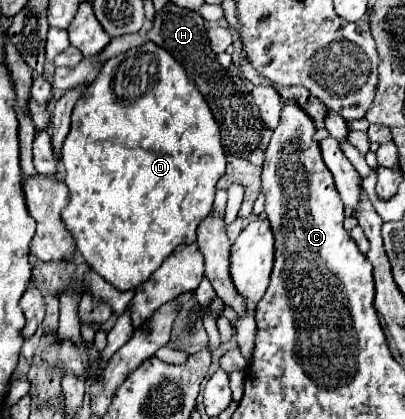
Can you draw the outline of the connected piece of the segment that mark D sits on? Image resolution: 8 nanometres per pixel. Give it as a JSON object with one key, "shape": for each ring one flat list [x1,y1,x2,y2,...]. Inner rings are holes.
{"shape":[[145,42,137,48,129,48,127,52,109,58,101,66,101,72,85,88,85,92,81,94,81,98,77,100,77,104,73,108,71,130,69,130,65,144,61,148,61,162,65,166,65,180,63,182,69,188,69,204,61,212,61,218,67,226,67,230,73,234,77,250,81,252,85,262,99,276,103,276,107,282,111,282,115,288,123,288,123,290,135,288,141,282,145,282,179,244,195,242,197,226,203,218,207,218,207,214,211,210,211,204,215,198,215,184,225,174,225,152,223,152,221,138,219,138,219,126,217,126,207,102,203,100,203,96,195,88,195,84,187,78,181,64,177,60,173,60,173,56,169,56,169,52,165,52,161,46,157,46,153,42]]}

